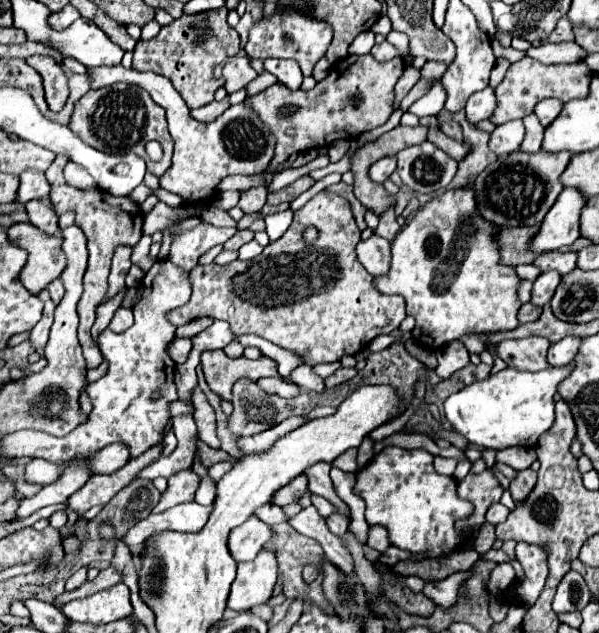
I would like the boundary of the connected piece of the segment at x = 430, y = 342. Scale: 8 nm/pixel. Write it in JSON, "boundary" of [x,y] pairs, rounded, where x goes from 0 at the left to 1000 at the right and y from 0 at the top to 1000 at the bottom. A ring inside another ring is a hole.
{"boundary":[[[763,297],[743,303],[720,319],[713,319],[693,344],[659,373],[653,382],[653,423],[646,433],[629,436],[623,452],[636,464],[669,464],[679,477],[679,496],[693,502],[689,534],[720,550],[740,550],[776,528],[800,524],[836,524],[863,518],[863,490],[870,477],[863,474],[863,433],[860,423],[843,423],[833,417],[830,385],[823,385],[823,354],[796,341],[790,300]]]}

